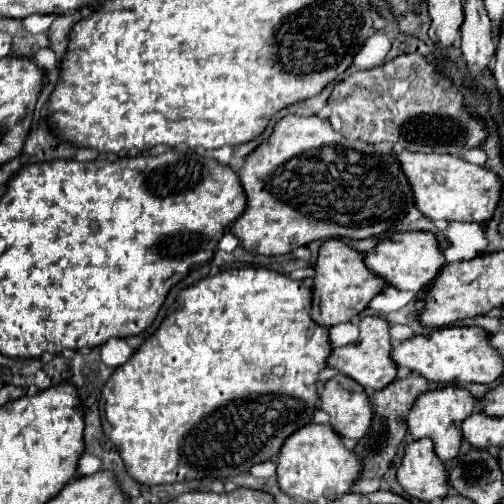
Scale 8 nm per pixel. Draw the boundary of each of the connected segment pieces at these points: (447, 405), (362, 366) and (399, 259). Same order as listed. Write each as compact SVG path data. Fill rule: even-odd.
M445 386L445 388L437 388L437 390L429 390L417 396L417 402L413 402L411 410L405 416L405 426L407 432L419 440L419 438L431 438L433 440L433 452L439 456L439 460L449 462L457 456L459 446L461 446L461 422L471 416L477 408L477 398L473 398L467 390L463 388L453 388L453 386Z
M365 316L363 320L359 320L357 326L359 326L359 338L343 348L335 348L331 352L331 356L327 358L327 366L353 378L365 390L381 390L389 382L395 380L395 372L397 372L397 366L389 358L389 352L391 352L389 324L387 324L387 320L383 320L379 316Z
M391 232L377 242L373 252L365 254L363 262L373 274L383 278L387 285L411 292L421 292L445 264L441 250L437 248L437 240L431 232Z

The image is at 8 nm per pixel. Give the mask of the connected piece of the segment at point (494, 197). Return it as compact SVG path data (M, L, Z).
M401 150L393 152L393 156L397 158L397 162L401 162L401 170L413 190L415 208L425 218L477 224L491 218L501 192L501 182L493 172L451 154L421 154Z

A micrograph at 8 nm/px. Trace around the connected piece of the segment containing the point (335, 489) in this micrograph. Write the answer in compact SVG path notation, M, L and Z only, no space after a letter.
M307 424L305 428L293 432L275 458L275 478L281 492L305 502L317 502L319 498L335 500L349 492L361 470L361 462L351 450L343 448L339 440L341 438L331 430L329 424Z

